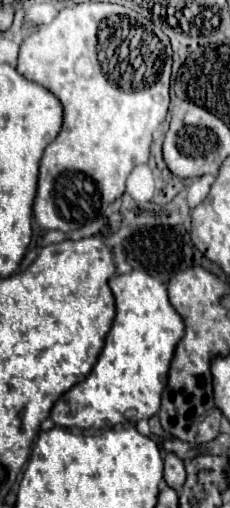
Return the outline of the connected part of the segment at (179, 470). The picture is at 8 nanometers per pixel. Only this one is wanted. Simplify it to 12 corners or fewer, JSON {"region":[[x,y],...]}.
{"region":[[168,452],[164,480],[178,492],[186,480],[184,462]]}

